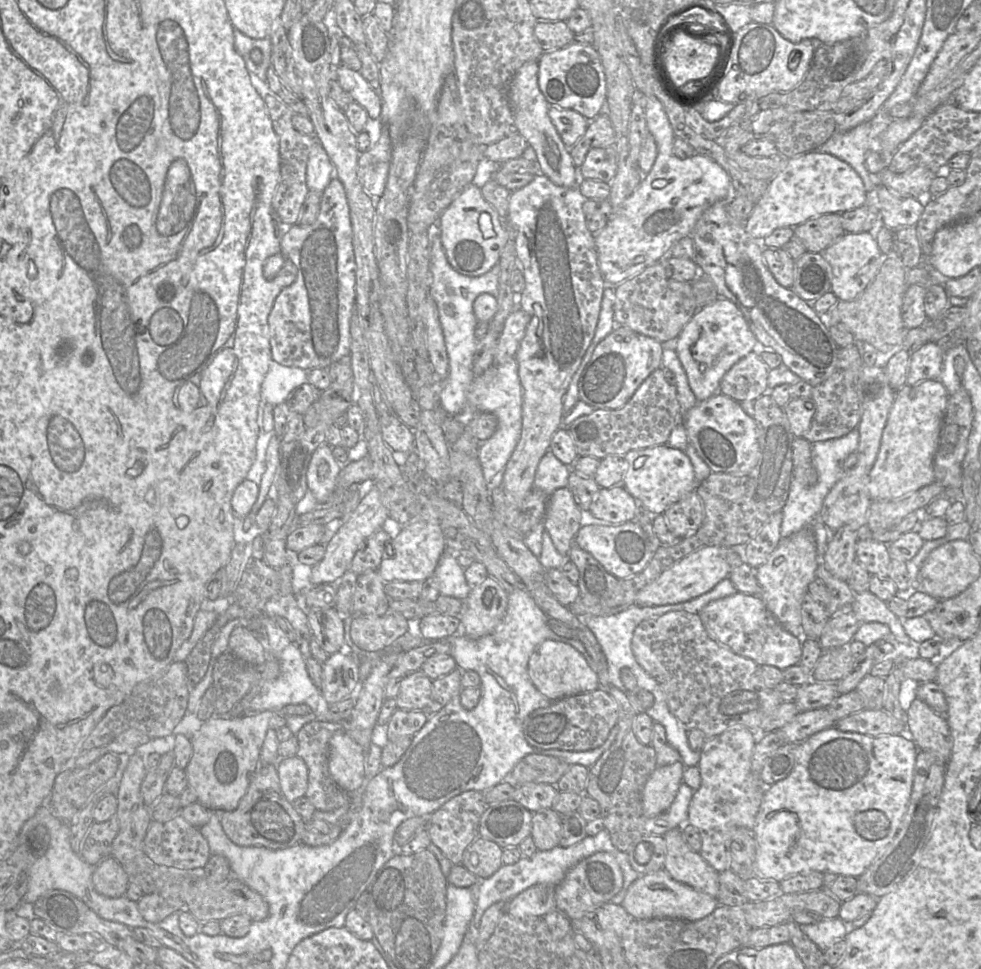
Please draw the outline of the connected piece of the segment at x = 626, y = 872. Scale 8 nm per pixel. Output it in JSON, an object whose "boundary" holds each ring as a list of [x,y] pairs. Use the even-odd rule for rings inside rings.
{"boundary":[[[602,830],[595,836],[587,835],[583,840],[572,846],[557,846],[551,850],[546,851],[537,850],[530,857],[521,857],[520,860],[515,864],[503,864],[498,869],[498,871],[496,871],[492,876],[481,880],[481,884],[479,886],[479,896],[475,906],[475,912],[469,924],[469,931],[471,932],[471,941],[476,945],[482,915],[492,904],[495,904],[497,902],[509,902],[520,892],[537,884],[558,885],[559,883],[561,883],[561,881],[566,876],[567,872],[573,866],[575,866],[581,860],[597,852],[607,852],[614,856],[622,870],[622,889],[610,900],[610,903],[612,904],[621,905],[629,886],[641,875],[631,867],[627,853],[618,850],[613,845],[608,831]]]}

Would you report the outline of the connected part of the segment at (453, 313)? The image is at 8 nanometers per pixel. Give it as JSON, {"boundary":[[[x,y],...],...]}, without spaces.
{"boundary":[[[437,227],[427,232],[430,238],[431,285],[429,294],[437,305],[449,358],[448,375],[438,383],[440,404],[450,415],[492,413],[497,417],[498,426],[495,433],[489,439],[480,441],[478,454],[484,479],[489,484],[496,475],[502,474],[522,432],[522,387],[516,358],[513,357],[502,364],[493,363],[480,376],[475,376],[473,373],[473,359],[479,342],[474,334],[477,319],[473,312],[473,303],[482,293],[497,296],[500,266],[497,263],[481,276],[470,277],[460,274],[447,260]]]}

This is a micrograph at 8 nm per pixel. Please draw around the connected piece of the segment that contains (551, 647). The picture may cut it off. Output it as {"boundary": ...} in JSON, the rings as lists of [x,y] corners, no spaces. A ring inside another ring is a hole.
{"boundary":[[[545,640],[533,651],[528,661],[528,674],[538,691],[552,701],[600,687],[597,674],[581,653],[569,644],[553,640]]]}

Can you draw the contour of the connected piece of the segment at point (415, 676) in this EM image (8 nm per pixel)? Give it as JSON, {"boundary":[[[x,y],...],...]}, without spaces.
{"boundary":[[[422,670],[410,672],[401,683],[397,695],[398,709],[425,711],[432,694],[433,680],[424,674]]]}

